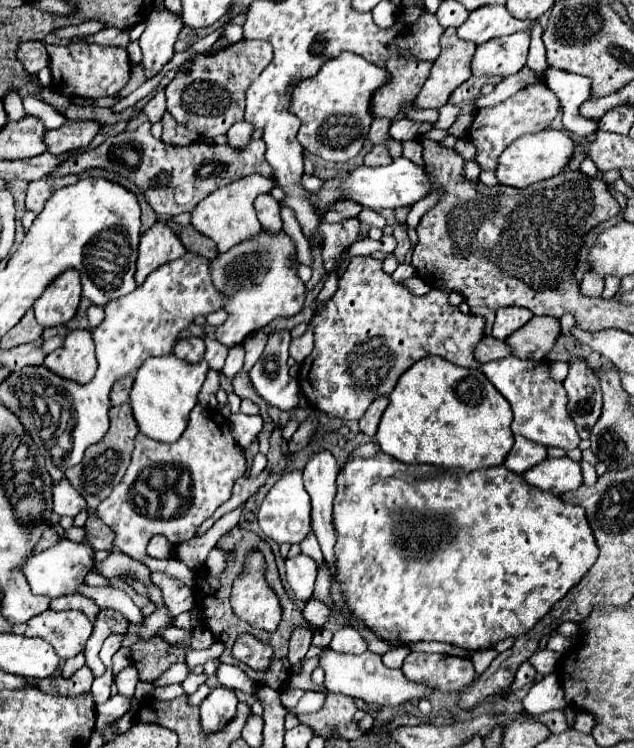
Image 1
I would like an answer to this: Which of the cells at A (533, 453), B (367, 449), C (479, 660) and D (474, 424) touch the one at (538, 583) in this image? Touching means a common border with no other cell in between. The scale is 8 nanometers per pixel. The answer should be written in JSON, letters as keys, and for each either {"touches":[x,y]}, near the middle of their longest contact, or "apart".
{"A":{"touches":[511,470]},"B":{"touches":[364,456]},"C":{"touches":[483,649]},"D":{"touches":[471,471]}}

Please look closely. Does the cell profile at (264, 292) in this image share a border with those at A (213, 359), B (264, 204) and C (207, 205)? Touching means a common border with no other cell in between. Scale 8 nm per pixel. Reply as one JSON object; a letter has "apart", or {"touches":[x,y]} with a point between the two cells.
{"A":{"touches":[221,343]},"B":{"touches":[271,230]},"C":{"touches":[241,242]}}

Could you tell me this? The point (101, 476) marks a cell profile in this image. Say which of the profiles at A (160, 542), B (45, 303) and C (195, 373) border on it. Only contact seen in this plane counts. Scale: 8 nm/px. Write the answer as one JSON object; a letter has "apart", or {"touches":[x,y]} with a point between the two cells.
{"A":"apart","B":"apart","C":{"touches":[133,417]}}

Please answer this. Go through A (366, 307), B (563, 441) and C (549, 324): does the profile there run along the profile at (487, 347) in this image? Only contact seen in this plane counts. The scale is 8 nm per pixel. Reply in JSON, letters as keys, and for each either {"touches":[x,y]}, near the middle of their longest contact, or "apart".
{"A":{"touches":[473,350]},"B":{"touches":[496,359]},"C":{"touches":[509,346]}}

